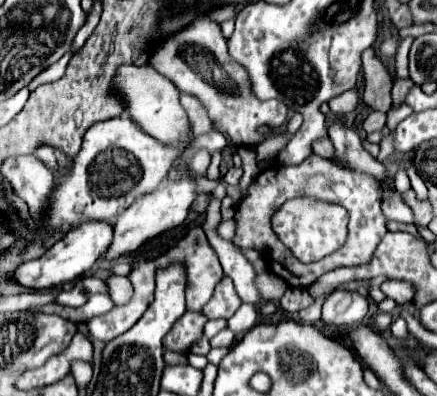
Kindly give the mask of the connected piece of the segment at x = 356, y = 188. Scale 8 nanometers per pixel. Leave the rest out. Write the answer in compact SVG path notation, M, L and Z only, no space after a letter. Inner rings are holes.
M312 155L304 163L294 165L294 167L282 167L280 171L262 171L254 179L254 183L250 183L248 195L238 203L234 221L236 221L236 235L232 241L242 249L260 251L268 261L270 273L284 279L290 287L300 287L300 289L312 285L320 275L324 275L332 269L370 263L378 243L382 241L382 237L388 231L386 217L382 215L382 209L380 209L380 195L378 195L376 181L368 175L356 175L348 169L340 169L332 161L318 157L318 155ZM294 197L316 197L316 199L338 203L338 205L346 207L350 213L348 243L340 251L328 255L326 259L322 259L318 263L310 263L310 265L300 263L280 243L280 239L276 239L276 235L270 227L272 211L276 211L276 207L280 207L284 201L294 199Z

